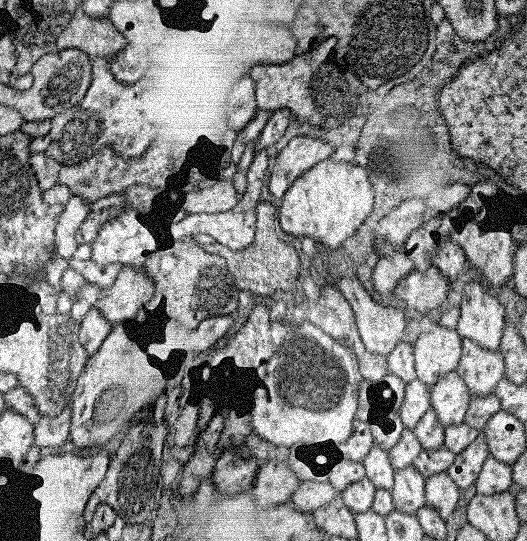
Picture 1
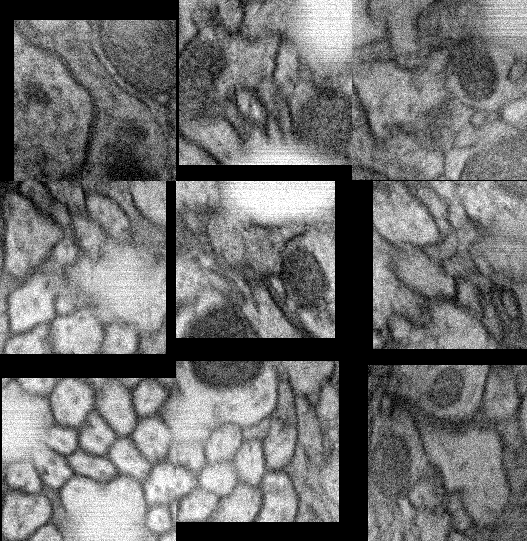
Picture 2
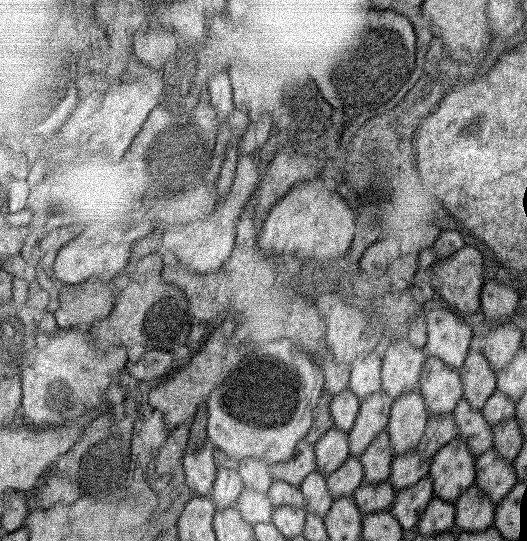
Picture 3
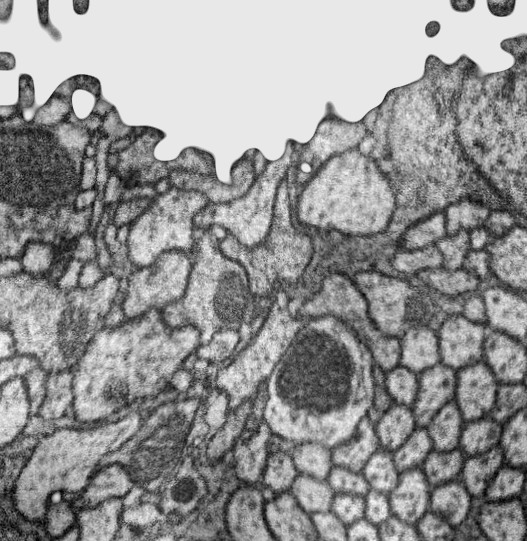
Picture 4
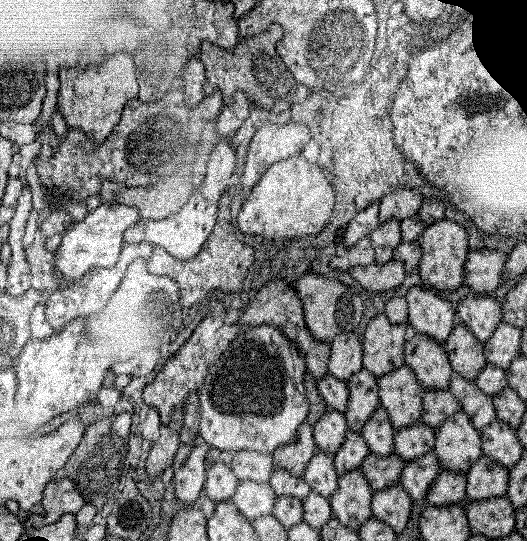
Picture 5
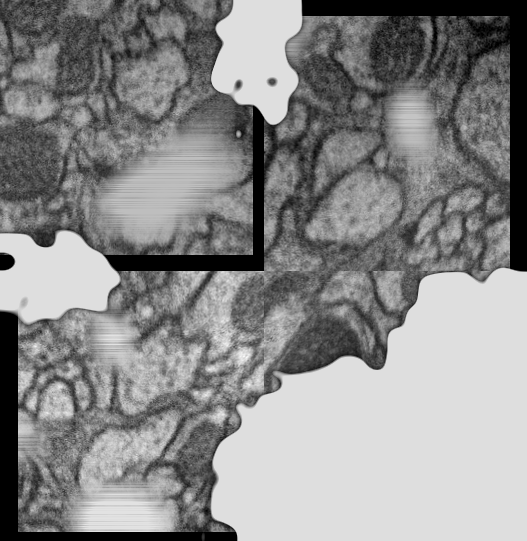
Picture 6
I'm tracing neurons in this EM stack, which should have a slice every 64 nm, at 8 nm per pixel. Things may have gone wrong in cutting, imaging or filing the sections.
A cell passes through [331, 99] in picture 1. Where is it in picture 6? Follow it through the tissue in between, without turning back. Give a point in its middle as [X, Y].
[305, 73]

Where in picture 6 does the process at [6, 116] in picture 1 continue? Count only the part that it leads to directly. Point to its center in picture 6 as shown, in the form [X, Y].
[24, 101]

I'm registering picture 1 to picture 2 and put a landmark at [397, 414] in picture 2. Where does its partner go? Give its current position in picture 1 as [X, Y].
[146, 419]

